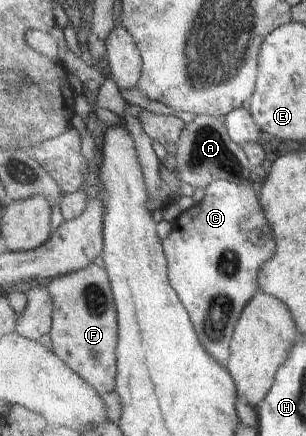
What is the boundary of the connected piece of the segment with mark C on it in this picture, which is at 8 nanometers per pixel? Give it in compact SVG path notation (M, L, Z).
M252 179L244 182L230 182L227 180L214 181L205 187L205 196L199 204L194 204L190 209L182 213L172 222L171 232L163 240L164 253L168 259L168 273L171 281L172 288L179 294L180 300L183 302L184 308L191 315L192 322L194 323L196 332L199 334L200 341L207 347L208 351L212 353L212 357L216 361L220 361L220 365L227 367L231 360L231 344L235 336L236 325L239 324L240 315L247 309L248 303L252 301L252 297L259 293L259 275L260 269L263 268L268 261L272 261L277 253L277 246L275 241L275 230L272 229L264 209L258 201L258 193L252 189Z

